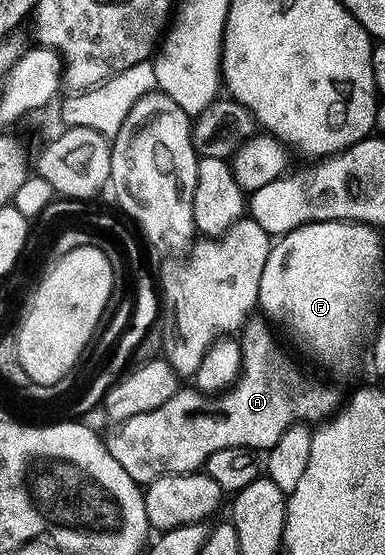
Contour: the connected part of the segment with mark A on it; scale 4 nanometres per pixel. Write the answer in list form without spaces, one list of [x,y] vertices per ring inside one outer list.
[[[264,318],[249,319],[239,333],[242,366],[240,376],[235,384],[225,392],[205,394],[197,392],[195,387],[181,387],[162,406],[150,410],[146,414],[134,414],[134,418],[123,421],[112,437],[107,437],[106,443],[110,454],[118,461],[118,466],[130,474],[136,483],[147,486],[160,476],[174,472],[194,472],[203,469],[205,462],[214,454],[214,450],[226,450],[226,446],[246,446],[257,450],[267,450],[282,438],[282,434],[292,424],[305,422],[324,422],[341,407],[342,399],[328,384],[320,380],[311,380],[300,368],[276,345],[272,337],[273,329]]]

